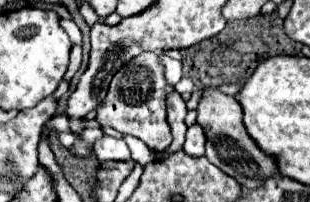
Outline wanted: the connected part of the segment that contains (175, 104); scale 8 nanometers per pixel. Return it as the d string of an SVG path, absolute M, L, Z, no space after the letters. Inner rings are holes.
M171 92L169 98L167 98L167 122L171 126L171 136L173 136L173 142L167 150L163 152L157 152L155 156L157 158L163 158L167 152L177 152L183 148L183 140L185 140L185 114L187 114L187 108L185 108L185 100L181 98L179 92Z

